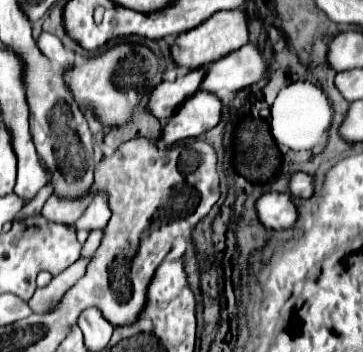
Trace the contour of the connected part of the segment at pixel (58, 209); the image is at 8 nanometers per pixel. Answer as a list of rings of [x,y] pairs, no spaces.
[[[90,190],[90,194],[84,196],[82,200],[68,200],[68,202],[58,202],[56,196],[52,196],[46,200],[40,214],[44,214],[44,218],[52,222],[72,224],[84,213],[88,202],[92,200],[92,194],[94,190]]]

